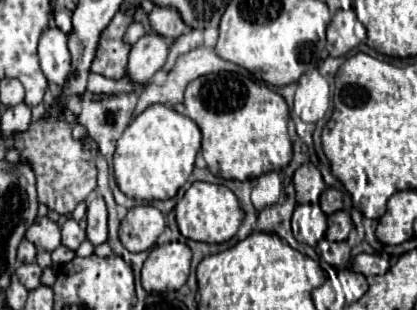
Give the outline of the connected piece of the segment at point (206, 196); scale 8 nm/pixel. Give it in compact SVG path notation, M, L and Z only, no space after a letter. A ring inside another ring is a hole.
M194 182L182 200L176 204L176 222L184 238L198 240L198 242L226 242L230 240L242 222L240 202L234 192L222 184L208 184L208 182Z

